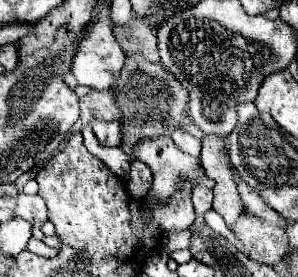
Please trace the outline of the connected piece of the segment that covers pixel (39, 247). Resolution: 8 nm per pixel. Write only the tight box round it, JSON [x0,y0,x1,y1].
[28,238,58,258]

